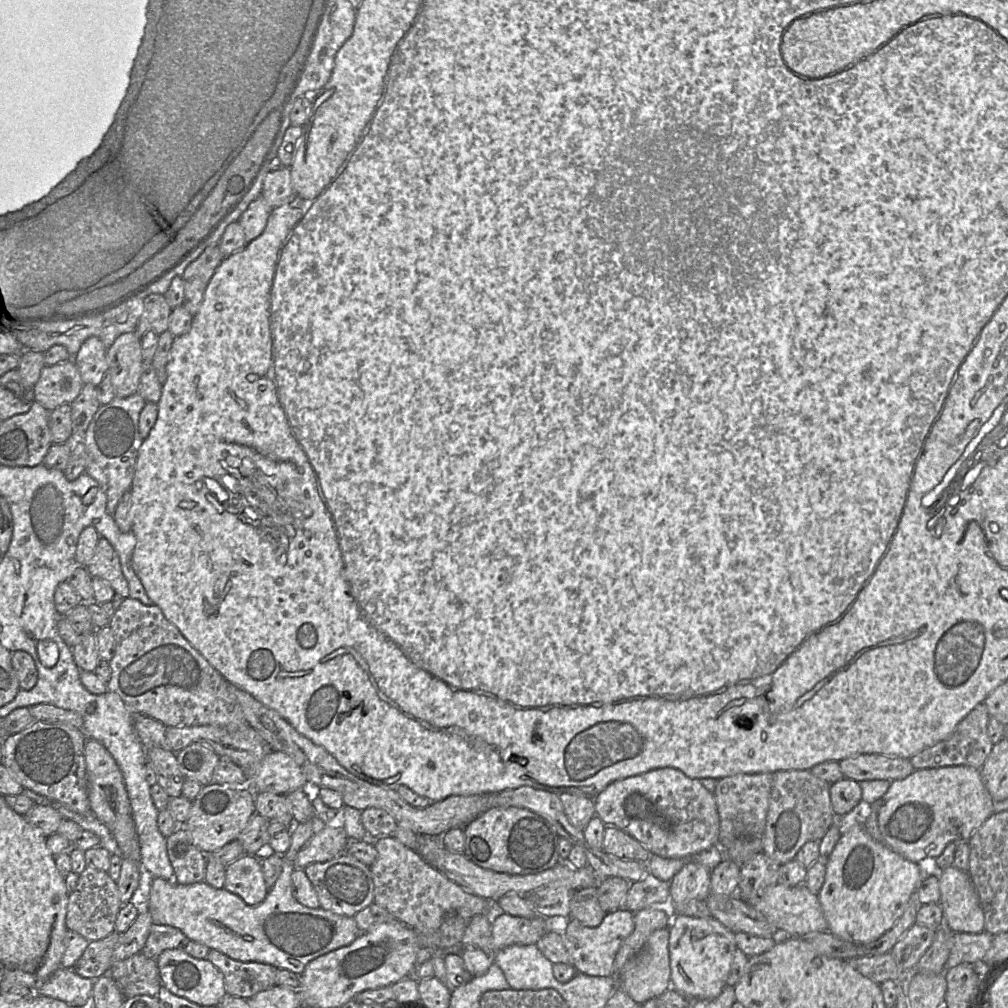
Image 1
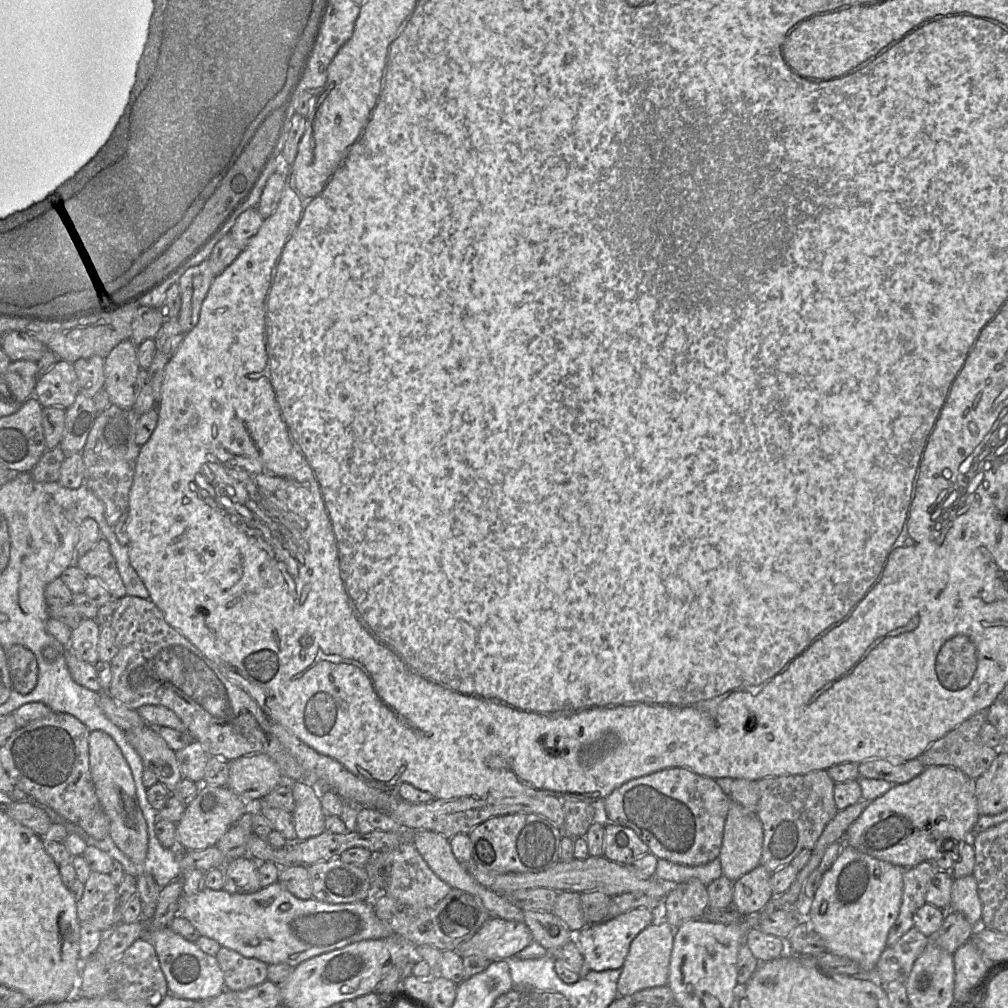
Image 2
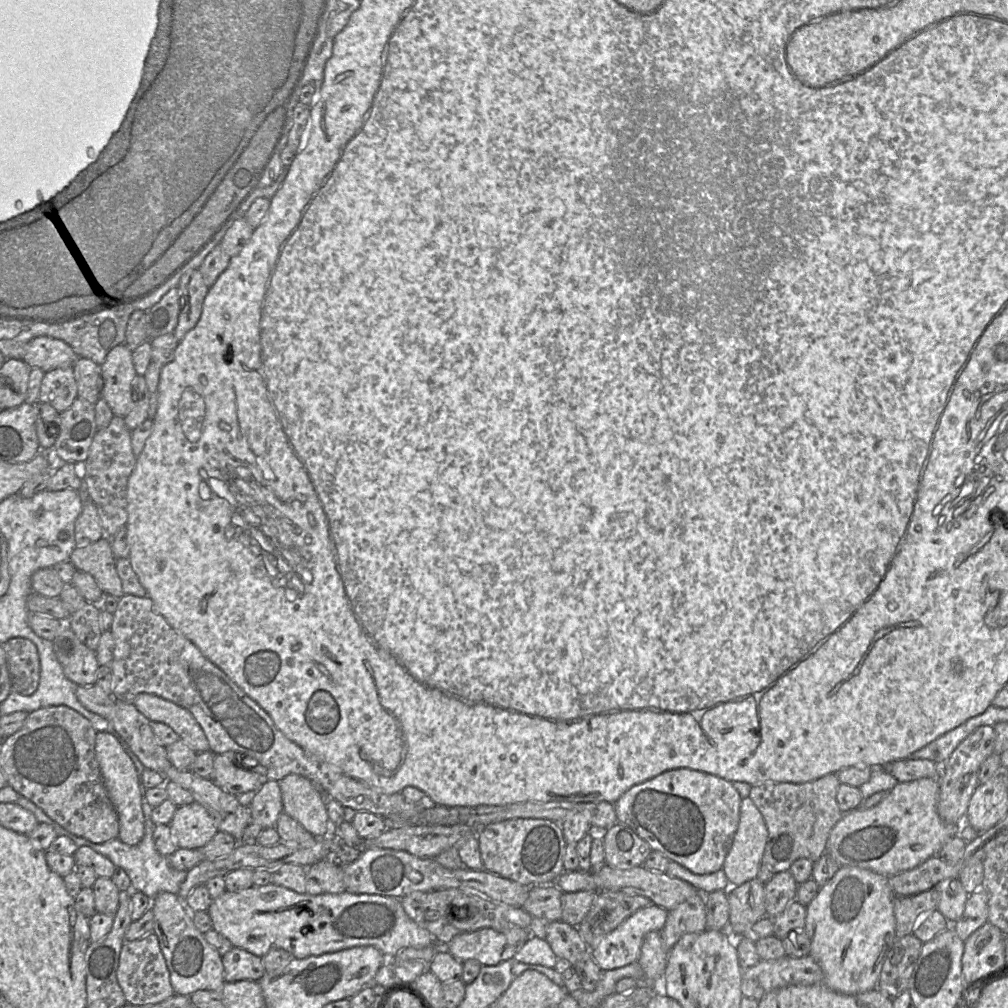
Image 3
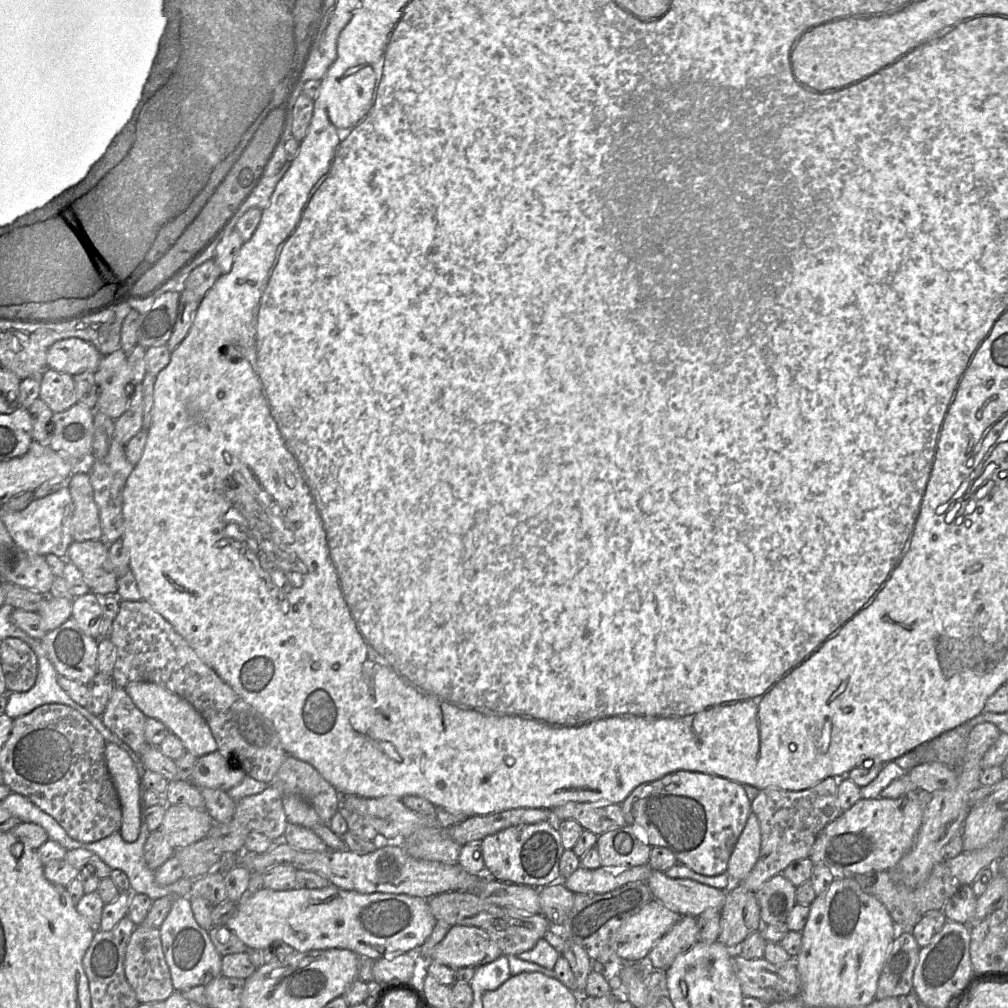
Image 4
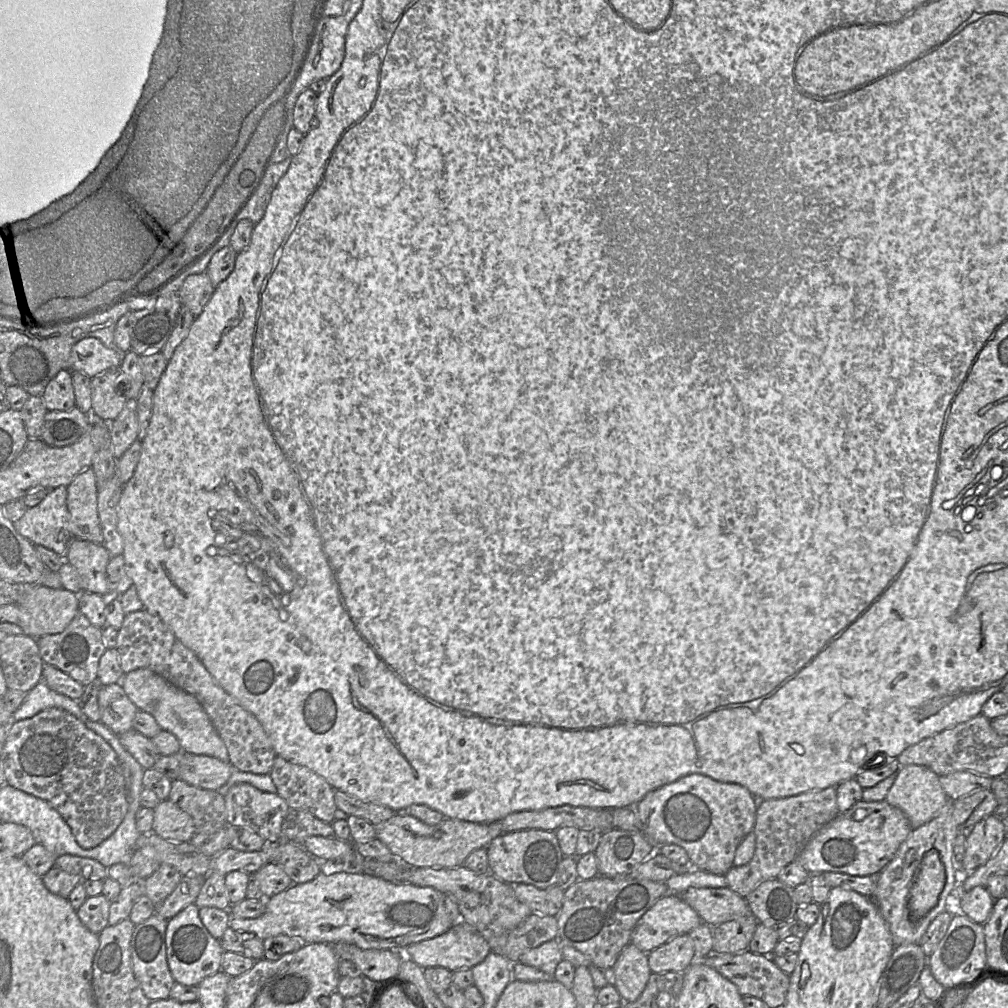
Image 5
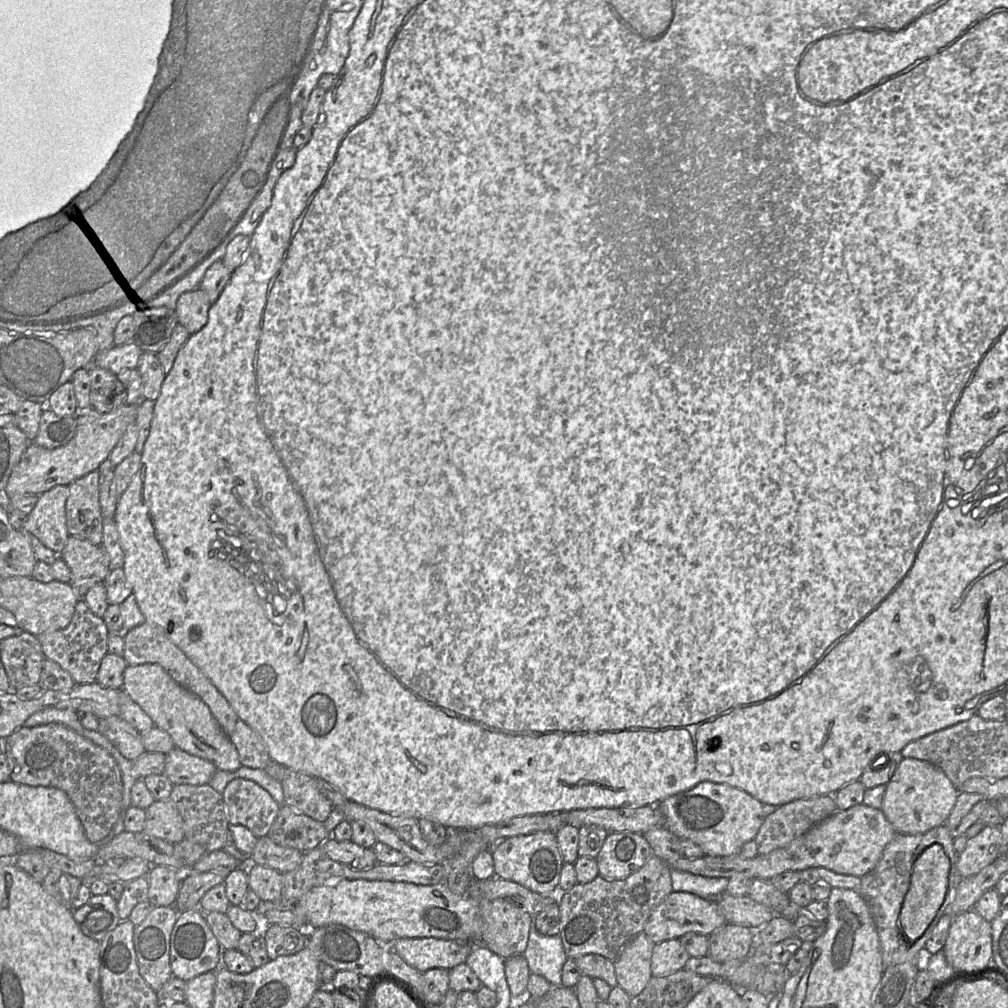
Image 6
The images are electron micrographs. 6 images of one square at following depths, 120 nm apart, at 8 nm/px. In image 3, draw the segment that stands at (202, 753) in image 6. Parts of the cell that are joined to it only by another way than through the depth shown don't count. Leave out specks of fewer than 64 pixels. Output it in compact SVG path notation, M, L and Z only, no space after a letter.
M139 693L133 699L133 704L147 719L162 722L170 726L185 744L194 752L209 751L207 737L187 709L150 693Z

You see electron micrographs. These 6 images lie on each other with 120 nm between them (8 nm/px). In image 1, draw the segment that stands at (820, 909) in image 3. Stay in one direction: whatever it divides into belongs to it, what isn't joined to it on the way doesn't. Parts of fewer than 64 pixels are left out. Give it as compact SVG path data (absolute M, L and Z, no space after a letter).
M853 815L849 822L845 822L837 844L826 859L825 880L817 894L828 924L827 931L855 944L868 944L879 939L902 916L910 896L923 879L925 868L931 866L932 863L920 865L911 862L876 841L866 830L863 820L855 820Z

